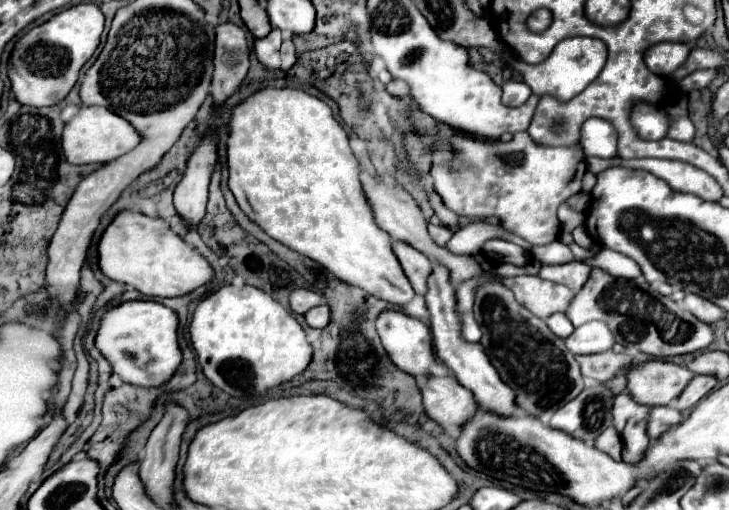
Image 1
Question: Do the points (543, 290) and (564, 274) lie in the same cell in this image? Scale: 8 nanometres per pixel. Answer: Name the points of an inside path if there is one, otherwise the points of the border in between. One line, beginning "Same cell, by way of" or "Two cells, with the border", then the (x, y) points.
Two cells, with the border (537, 276), (560, 285), (565, 285), (568, 289), (575, 292)

